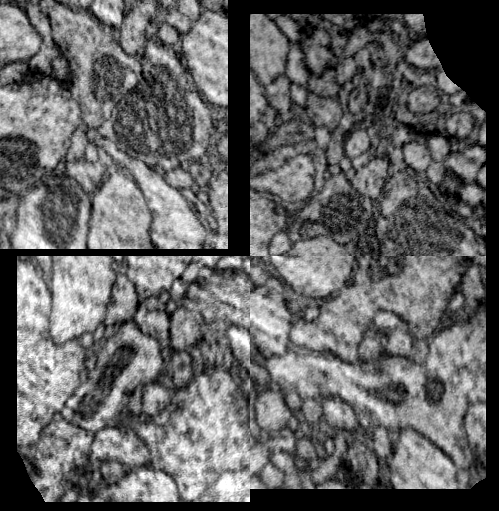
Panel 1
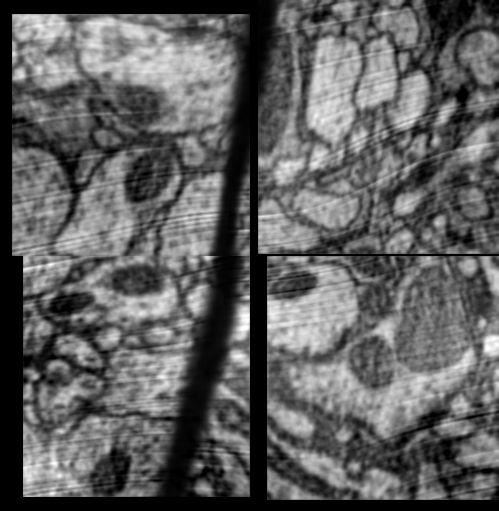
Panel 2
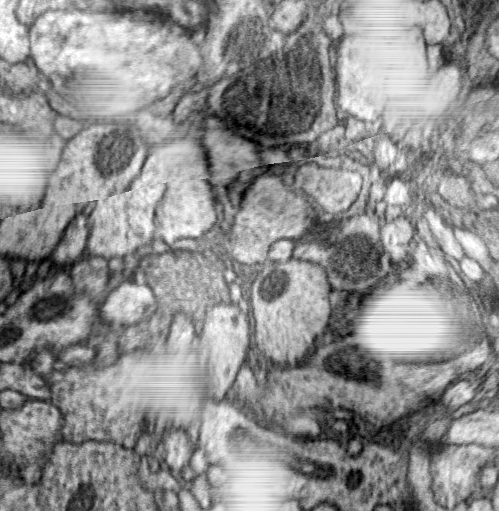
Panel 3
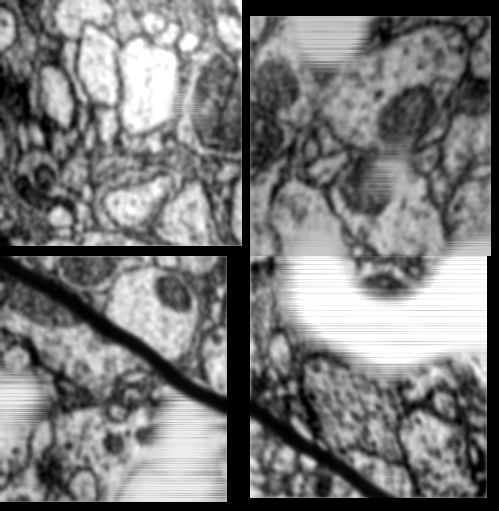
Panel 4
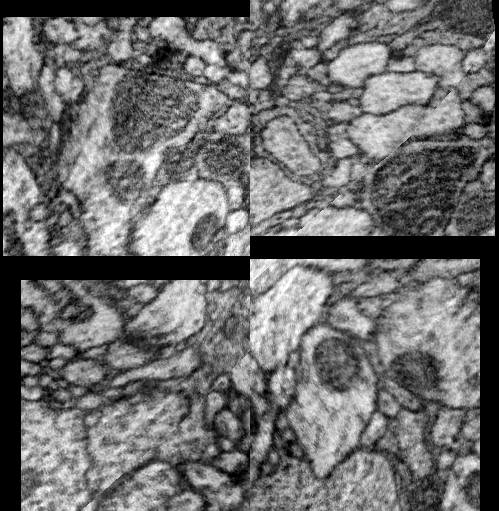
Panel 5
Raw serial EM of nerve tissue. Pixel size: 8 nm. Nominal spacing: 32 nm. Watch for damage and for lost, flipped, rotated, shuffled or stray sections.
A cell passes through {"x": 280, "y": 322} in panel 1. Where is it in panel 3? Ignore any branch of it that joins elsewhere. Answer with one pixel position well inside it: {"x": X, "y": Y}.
{"x": 226, "y": 336}

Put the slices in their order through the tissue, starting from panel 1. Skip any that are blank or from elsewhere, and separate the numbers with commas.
1, 4, 3, 5, 2

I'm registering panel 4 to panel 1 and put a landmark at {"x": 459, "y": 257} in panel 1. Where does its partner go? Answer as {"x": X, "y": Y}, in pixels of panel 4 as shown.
{"x": 42, "y": 349}

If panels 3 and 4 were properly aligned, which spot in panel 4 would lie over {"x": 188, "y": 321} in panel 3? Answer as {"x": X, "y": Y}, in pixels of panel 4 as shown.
{"x": 274, "y": 342}

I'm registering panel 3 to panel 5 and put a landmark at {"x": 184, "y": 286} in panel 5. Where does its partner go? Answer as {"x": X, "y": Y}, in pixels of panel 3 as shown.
{"x": 242, "y": 330}

